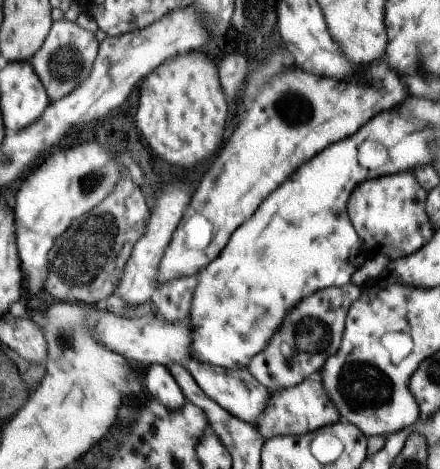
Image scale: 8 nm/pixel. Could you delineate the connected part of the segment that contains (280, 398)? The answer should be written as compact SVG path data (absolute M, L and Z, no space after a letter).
M311 376L304 378L298 385L270 392L265 401L265 408L255 419L253 426L260 433L260 437L266 441L276 435L304 435L340 420L341 415L326 393L320 379Z

